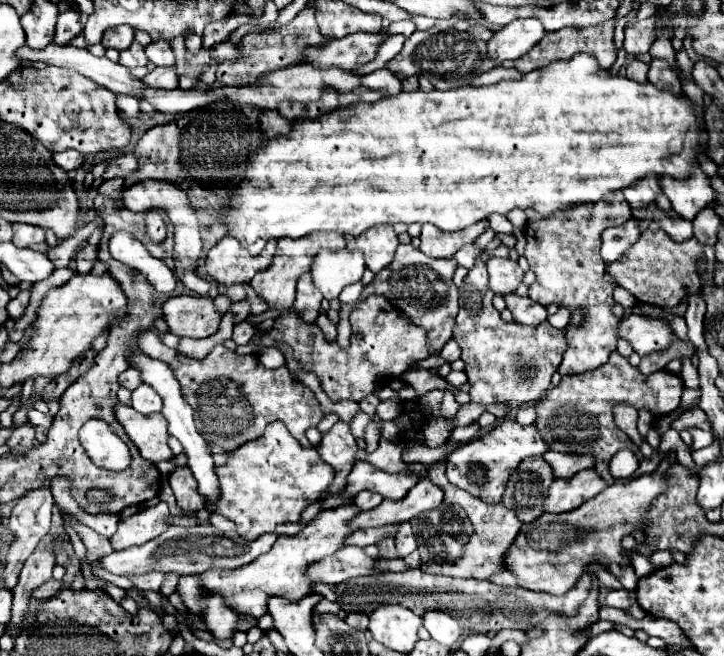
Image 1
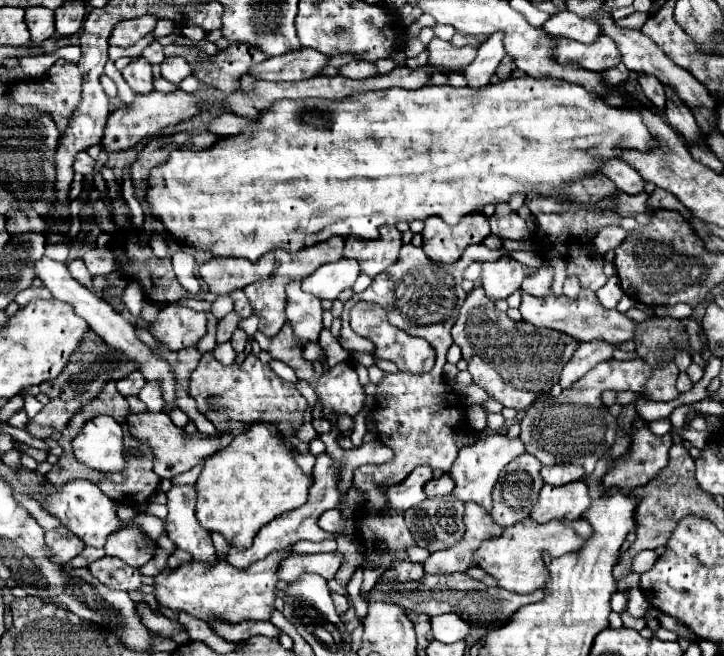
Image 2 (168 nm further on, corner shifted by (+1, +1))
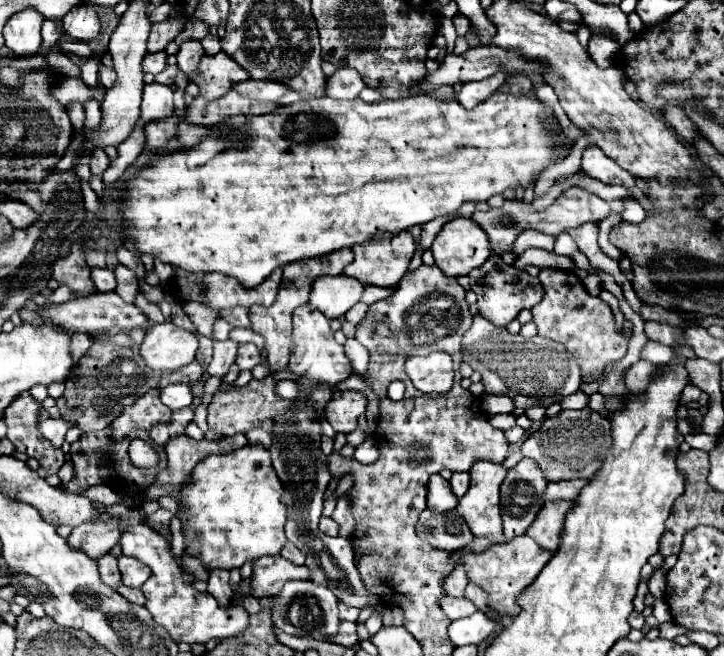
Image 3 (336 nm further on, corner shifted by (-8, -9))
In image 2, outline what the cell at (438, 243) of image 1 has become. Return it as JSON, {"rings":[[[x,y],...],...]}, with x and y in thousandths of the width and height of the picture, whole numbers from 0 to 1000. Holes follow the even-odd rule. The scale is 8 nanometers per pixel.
{"rings":[[[663,323],[646,326],[646,332],[638,332],[630,345],[619,345],[610,332],[597,329],[588,335],[583,360],[588,390],[599,399],[622,402],[638,390],[644,375],[671,366],[677,360],[677,345]]]}

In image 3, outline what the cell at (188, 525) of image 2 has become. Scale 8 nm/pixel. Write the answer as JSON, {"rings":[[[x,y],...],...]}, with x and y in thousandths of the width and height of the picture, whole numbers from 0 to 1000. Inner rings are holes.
{"rings":[[[291,866],[286,893],[289,893],[286,902],[294,902],[294,909],[300,909],[300,915],[305,915],[305,921],[311,921],[311,915],[316,915],[316,902],[322,902],[322,896],[316,890],[316,869]]]}

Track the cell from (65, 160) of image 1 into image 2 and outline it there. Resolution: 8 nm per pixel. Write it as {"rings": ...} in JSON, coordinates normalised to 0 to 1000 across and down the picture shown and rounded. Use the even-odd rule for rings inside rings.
{"rings":[[[110,232],[110,235],[105,235],[102,259],[105,259],[108,265],[113,265],[113,268],[119,268],[119,265],[127,265],[130,253],[133,253],[133,247],[130,247],[130,244],[122,238],[122,232]]]}

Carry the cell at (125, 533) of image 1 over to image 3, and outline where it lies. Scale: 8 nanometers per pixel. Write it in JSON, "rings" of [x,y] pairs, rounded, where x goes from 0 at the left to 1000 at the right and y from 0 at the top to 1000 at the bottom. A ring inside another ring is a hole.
{"rings":[[[164,848],[164,869],[167,873],[167,884],[173,893],[181,896],[192,896],[206,878],[206,866],[200,860],[195,860],[189,851],[184,848]]]}

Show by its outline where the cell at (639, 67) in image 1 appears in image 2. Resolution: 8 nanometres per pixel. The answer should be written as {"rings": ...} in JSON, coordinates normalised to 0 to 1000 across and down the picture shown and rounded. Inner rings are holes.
{"rings":[[[881,116],[881,125],[887,131],[890,146],[898,152],[901,165],[906,168],[917,168],[917,155],[920,155],[920,143],[917,143],[917,131],[901,119],[901,116]]]}

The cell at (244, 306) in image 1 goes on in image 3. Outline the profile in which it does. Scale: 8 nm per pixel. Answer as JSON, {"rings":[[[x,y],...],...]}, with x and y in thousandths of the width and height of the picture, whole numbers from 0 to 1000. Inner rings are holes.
{"rings":[[[308,518],[308,521],[297,521],[294,524],[294,549],[286,561],[286,567],[291,573],[300,573],[300,576],[308,576],[311,567],[316,564],[316,558],[325,552],[325,543],[327,543],[327,521],[322,518]]]}

